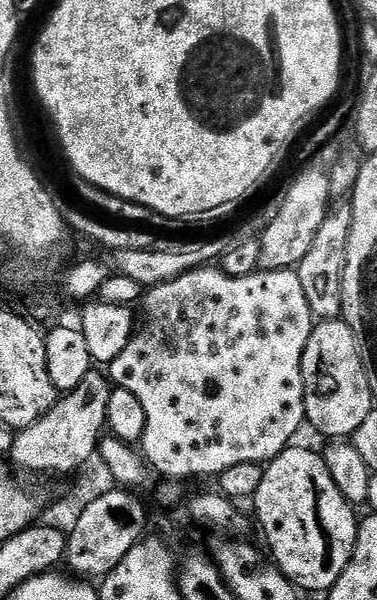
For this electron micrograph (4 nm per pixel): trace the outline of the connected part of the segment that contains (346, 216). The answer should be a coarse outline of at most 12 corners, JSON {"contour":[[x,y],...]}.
{"contour":[[350,202],[328,210],[297,274],[312,316],[343,314]]}

